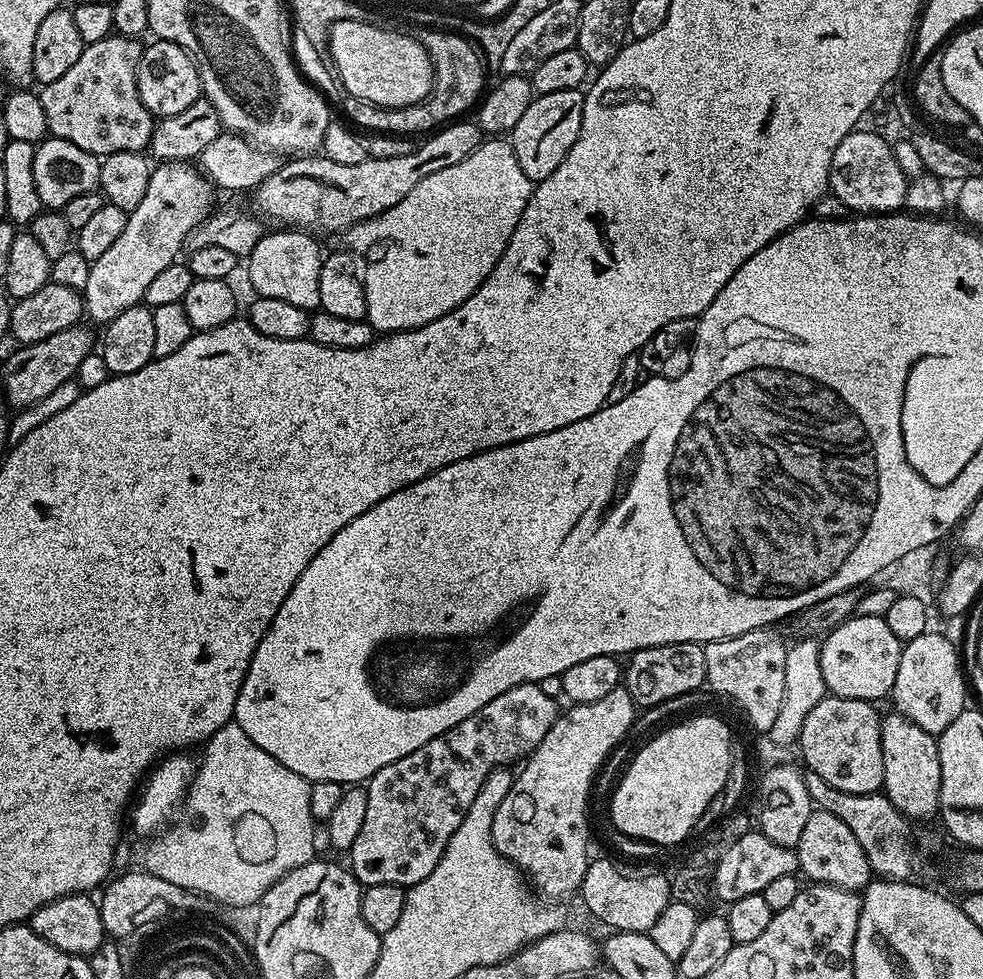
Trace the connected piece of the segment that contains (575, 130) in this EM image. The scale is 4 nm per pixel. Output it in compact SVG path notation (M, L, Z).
M580 88L574 90L558 90L555 94L536 96L526 106L526 114L518 118L518 126L510 133L510 143L518 158L518 166L522 166L522 174L534 182L550 178L558 166L562 166L562 158L574 146L580 137L580 127L584 117L585 93Z

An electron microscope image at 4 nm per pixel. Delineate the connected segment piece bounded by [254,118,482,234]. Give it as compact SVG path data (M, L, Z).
M460 118L443 125L421 140L424 141L419 141L410 154L396 158L366 159L362 162L354 162L354 166L342 166L342 162L334 162L322 154L309 154L289 159L276 167L274 174L270 174L270 178L266 178L254 190L256 208L261 212L259 215L265 221L273 220L276 223L273 225L276 226L291 226L296 230L321 228L324 232L343 233L358 222L369 220L390 210L390 206L398 206L398 202L402 202L402 198L406 198L406 194L410 194L410 190L414 190L414 186L418 186L422 178L430 174L438 174L438 170L446 170L446 166L455 166L457 162L462 162L462 158L466 158L482 143L482 133L479 124L468 118Z

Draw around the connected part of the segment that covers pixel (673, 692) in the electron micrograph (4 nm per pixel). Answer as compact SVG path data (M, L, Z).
M678 642L666 646L650 646L631 653L622 672L622 684L628 689L637 709L644 710L656 708L667 700L676 700L695 688L704 688L706 674L706 654L703 647L690 642Z

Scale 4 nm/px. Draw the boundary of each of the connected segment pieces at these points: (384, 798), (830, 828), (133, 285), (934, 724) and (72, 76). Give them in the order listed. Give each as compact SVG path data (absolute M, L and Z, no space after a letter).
M536 682L519 684L506 694L498 694L494 702L486 702L470 718L462 718L446 734L418 746L414 754L382 766L366 784L366 819L350 849L352 875L364 886L422 882L438 866L446 842L466 818L466 810L478 798L484 779L495 768L523 761L539 746L554 726L556 706L558 700L540 690Z
M812 811L794 851L799 871L804 871L813 884L829 884L842 890L863 893L873 879L872 867L862 846L858 846L858 838L854 838L854 830L850 830L842 818L834 818L834 814L829 812Z
M169 160L153 167L150 186L146 186L142 202L127 213L121 236L90 263L90 278L86 278L82 295L84 311L93 325L106 326L122 310L143 301L146 286L150 286L152 279L166 270L166 266L177 263L179 256L176 255L181 255L186 234L213 215L212 192L212 181L191 163Z
M929 630L901 647L898 678L894 678L890 700L896 703L893 704L895 711L910 718L914 726L939 734L964 712L964 684L966 688L966 672L957 645L955 648L942 633Z
M119 34L102 38L102 42L94 42L93 44L87 45L84 52L78 58L78 62L74 62L74 66L70 66L70 70L66 70L66 74L62 74L62 78L45 84L39 89L38 95L42 102L42 110L46 116L46 122L48 123L48 131L55 139L74 142L74 146L82 146L82 150L86 150L90 154L101 158L114 154L115 152L144 152L147 149L149 142L152 140L154 117L152 113L146 110L146 106L142 106L142 98L138 98L136 67L140 65L140 54L142 51L142 44L140 43L141 41L139 39L130 36L121 36Z

